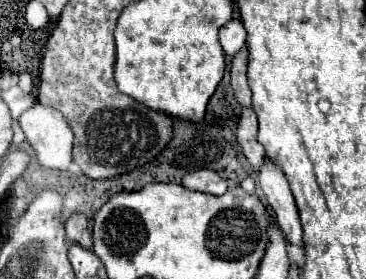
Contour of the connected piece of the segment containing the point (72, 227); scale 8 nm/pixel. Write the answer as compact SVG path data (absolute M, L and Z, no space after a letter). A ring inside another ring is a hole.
M72 214L72 218L66 222L66 238L70 240L70 244L92 248L92 236L88 232L88 222L84 214Z

